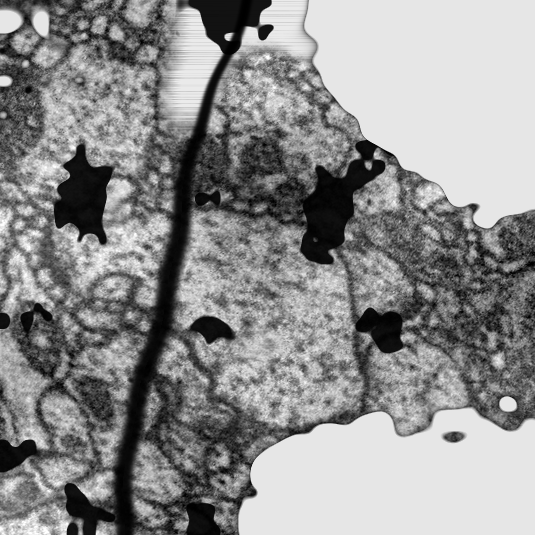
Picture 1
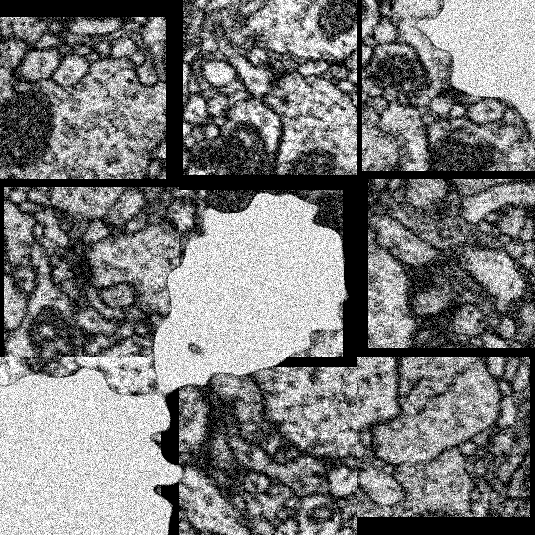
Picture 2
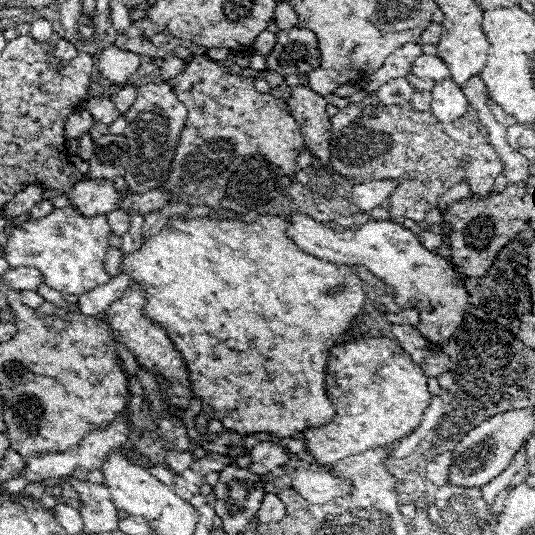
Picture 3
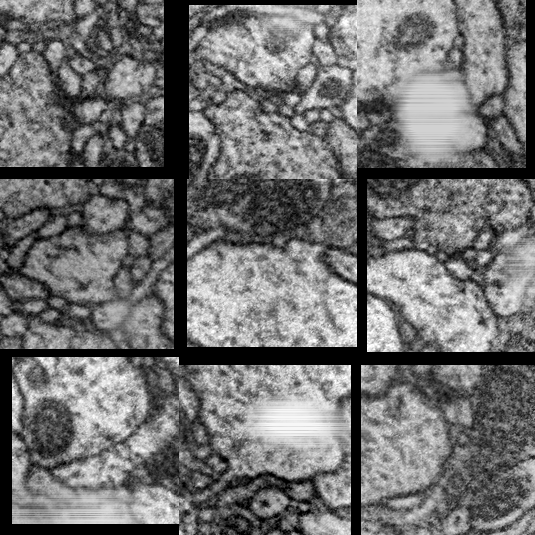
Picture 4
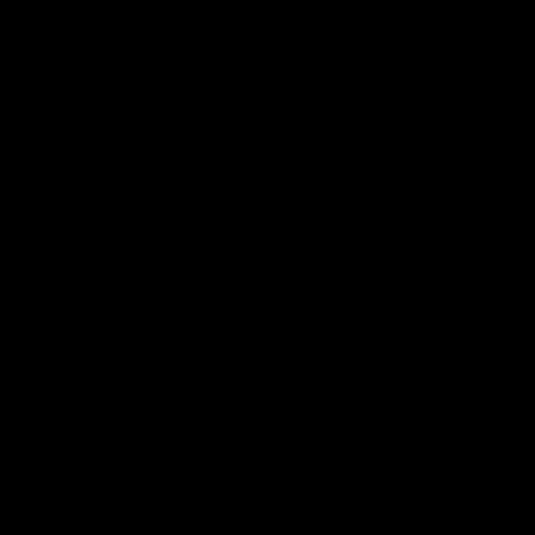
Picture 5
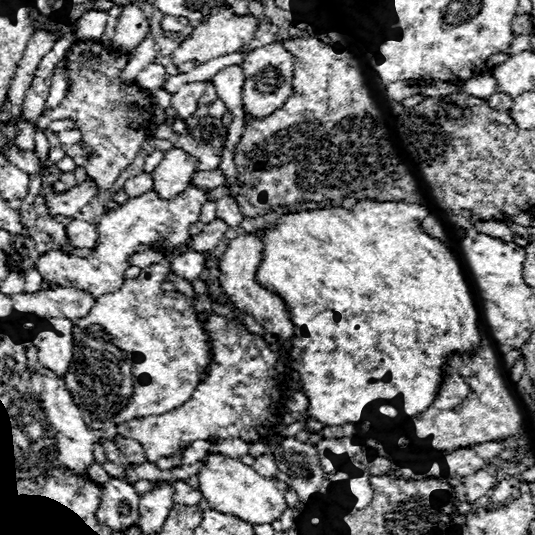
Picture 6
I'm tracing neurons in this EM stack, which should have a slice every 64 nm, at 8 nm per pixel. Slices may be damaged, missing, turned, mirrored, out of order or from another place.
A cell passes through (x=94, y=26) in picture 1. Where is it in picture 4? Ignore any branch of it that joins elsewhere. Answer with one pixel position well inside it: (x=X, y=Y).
(x=55, y=52)

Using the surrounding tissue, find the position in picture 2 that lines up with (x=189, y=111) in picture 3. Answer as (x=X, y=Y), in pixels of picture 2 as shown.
(x=282, y=124)

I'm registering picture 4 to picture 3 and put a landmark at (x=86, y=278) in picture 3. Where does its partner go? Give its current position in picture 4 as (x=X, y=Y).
(x=100, y=293)

